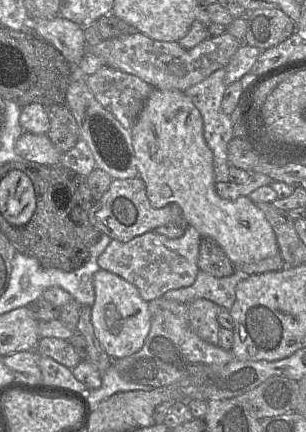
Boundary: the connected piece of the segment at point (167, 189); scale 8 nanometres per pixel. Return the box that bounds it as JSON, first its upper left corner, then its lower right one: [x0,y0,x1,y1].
[130,89,280,265]

